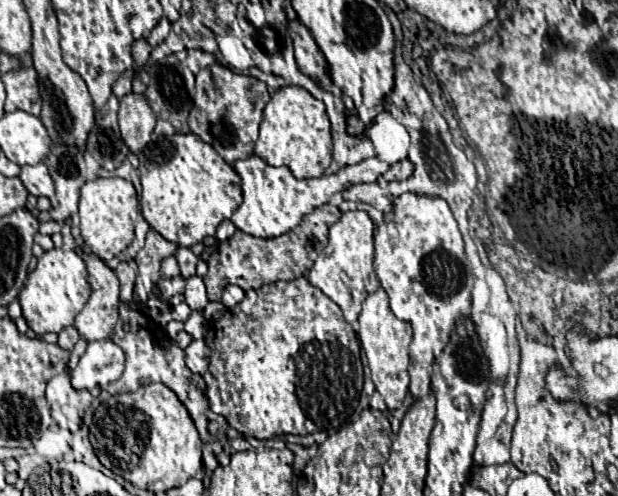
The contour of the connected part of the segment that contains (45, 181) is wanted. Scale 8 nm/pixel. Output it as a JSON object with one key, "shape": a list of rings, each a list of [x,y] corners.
{"shape":[[[44,163],[38,165],[24,165],[20,171],[20,181],[34,197],[52,197],[54,195],[54,181]]]}

